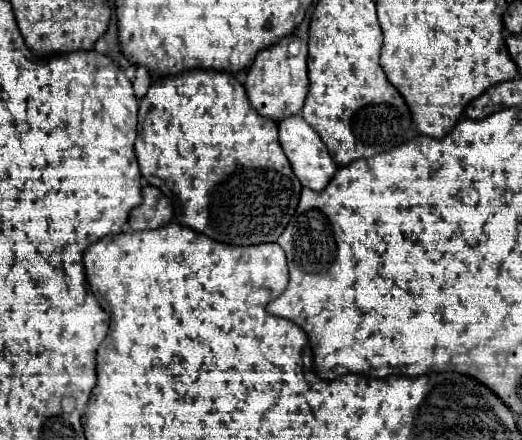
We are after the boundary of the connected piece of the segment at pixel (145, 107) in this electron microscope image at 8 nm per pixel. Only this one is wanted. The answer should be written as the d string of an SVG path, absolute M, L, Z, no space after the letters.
M193 69L181 75L165 75L153 81L153 85L149 87L147 95L139 101L139 127L137 127L137 141L135 141L135 155L137 155L137 163L141 169L141 175L147 179L149 185L159 187L165 195L167 189L173 193L173 207L175 207L175 221L179 221L181 225L187 225L215 241L221 243L229 243L229 245L255 245L255 243L269 243L269 241L277 241L277 237L283 233L283 229L287 227L289 219L295 213L297 201L299 201L299 193L301 193L301 183L295 179L295 173L291 171L291 165L277 141L277 123L261 117L247 99L247 93L243 89L243 85L233 79L229 73L223 71L201 71L201 69Z

